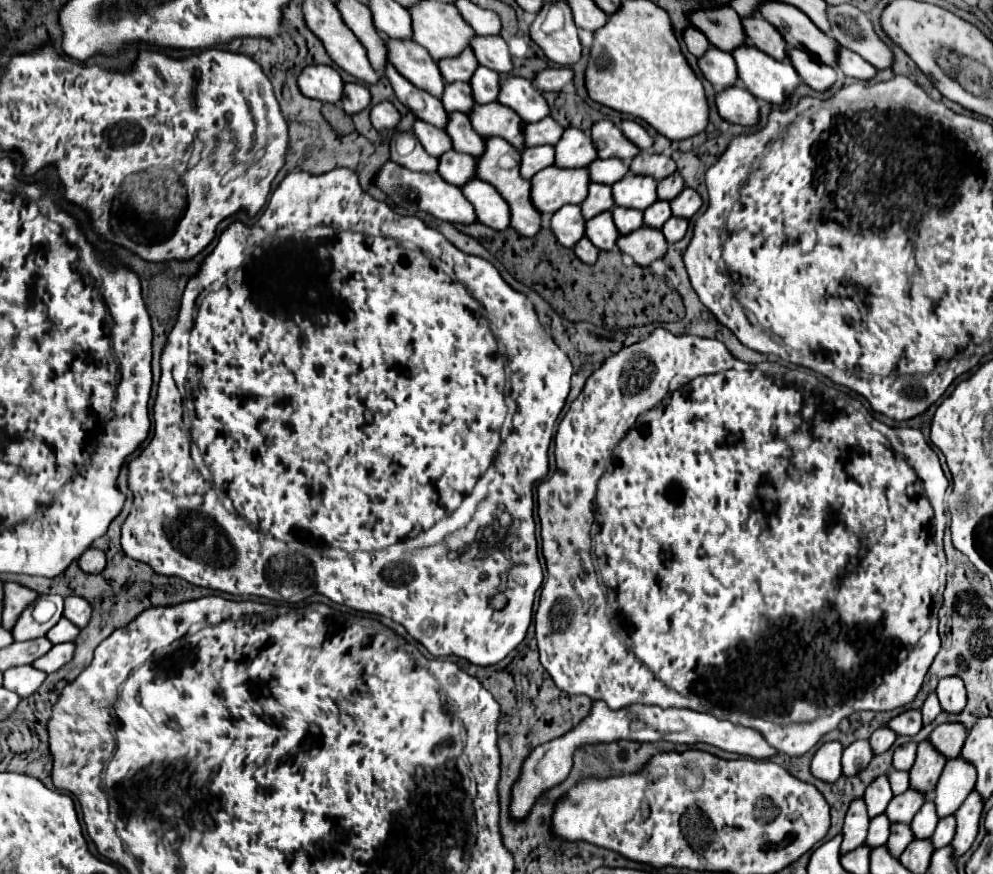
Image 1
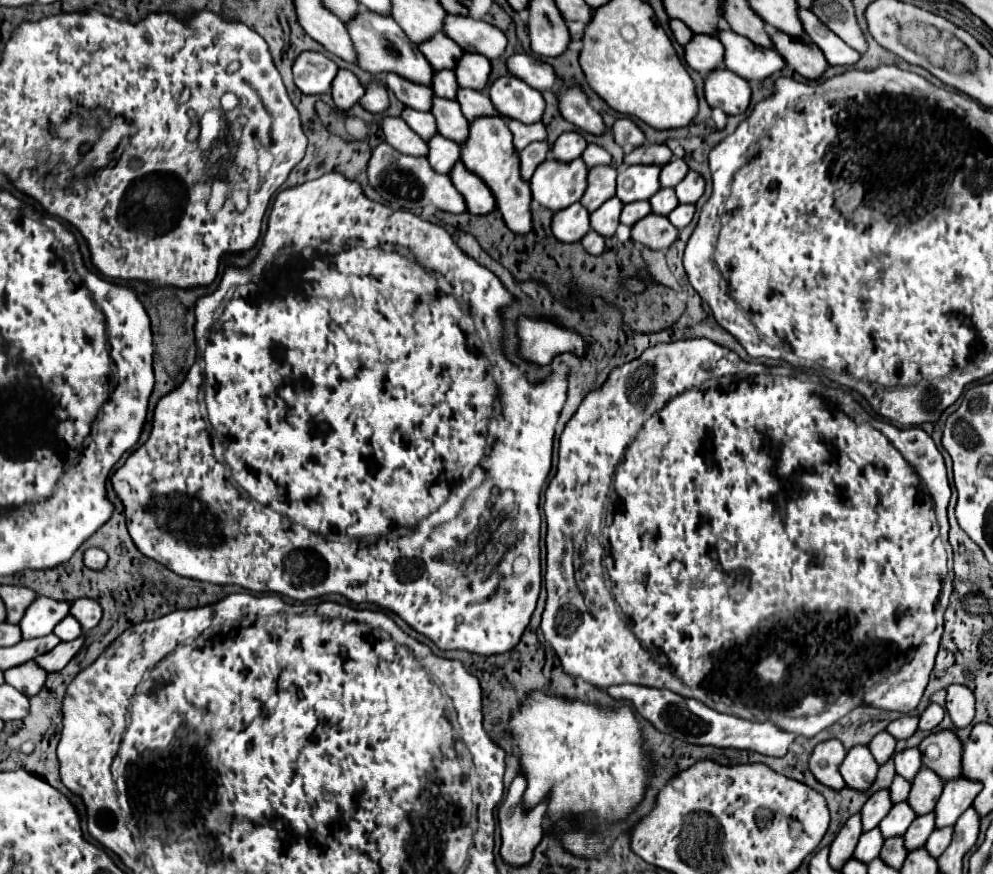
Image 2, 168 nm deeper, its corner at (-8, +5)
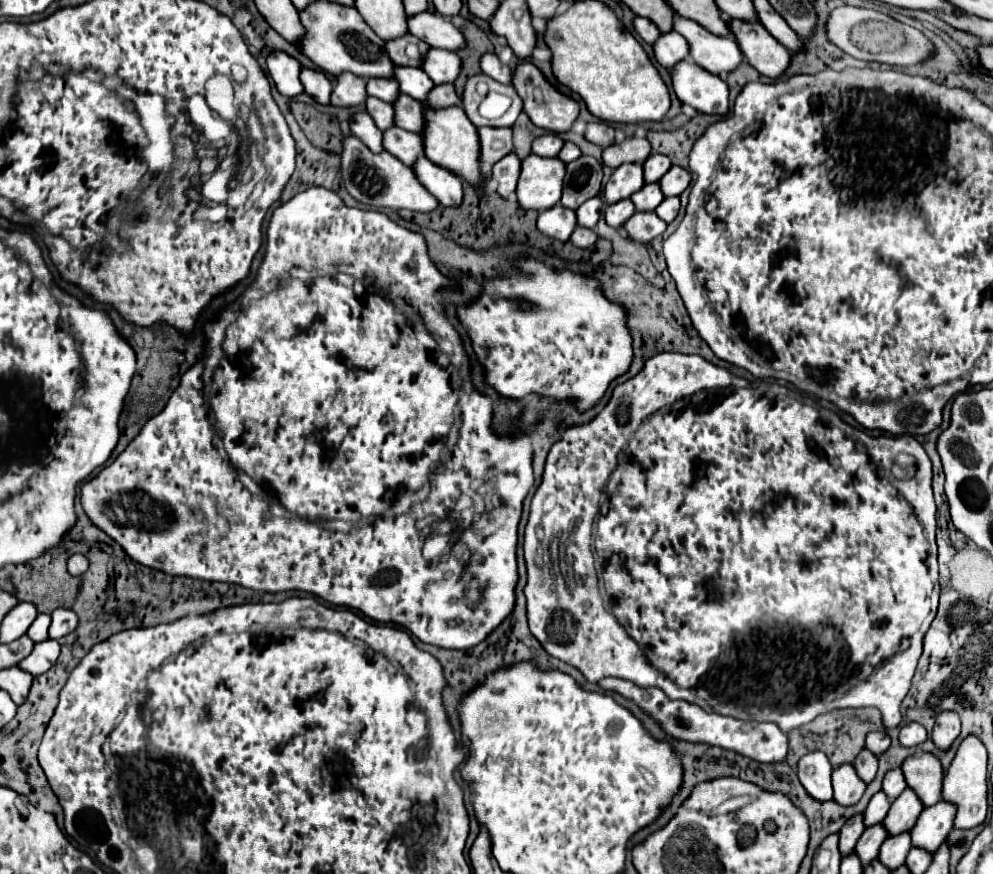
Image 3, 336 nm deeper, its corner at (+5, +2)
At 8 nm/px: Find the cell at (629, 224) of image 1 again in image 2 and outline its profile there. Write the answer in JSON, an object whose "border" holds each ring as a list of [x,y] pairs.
{"border":[[[649,201],[627,203],[627,205],[623,205],[623,211],[621,211],[621,223],[633,227],[637,221],[641,221],[643,217],[647,217],[649,213],[651,213],[651,205],[649,205]]]}

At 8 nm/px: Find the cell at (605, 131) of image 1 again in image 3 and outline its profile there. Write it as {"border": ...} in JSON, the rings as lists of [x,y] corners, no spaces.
{"border":[[[528,60],[518,62],[514,66],[512,74],[514,74],[512,76],[512,86],[518,92],[518,96],[522,98],[524,112],[528,114],[532,124],[536,124],[538,128],[550,130],[550,132],[566,132],[566,130],[570,130],[570,126],[578,118],[578,110],[580,110],[578,104],[570,96],[560,94],[552,84],[548,84],[546,78],[538,72],[538,68],[532,62],[528,62]]]}

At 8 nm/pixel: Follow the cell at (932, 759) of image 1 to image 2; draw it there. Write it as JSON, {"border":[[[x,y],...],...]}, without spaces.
{"border":[[[921,767],[917,777],[911,781],[911,793],[909,793],[909,805],[913,805],[917,815],[925,815],[935,809],[935,803],[943,791],[943,779],[927,767]]]}

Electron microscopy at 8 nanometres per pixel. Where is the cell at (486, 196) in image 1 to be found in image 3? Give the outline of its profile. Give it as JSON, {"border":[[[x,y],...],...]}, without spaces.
{"border":[[[418,156],[418,160],[412,164],[414,176],[418,182],[442,204],[442,206],[454,206],[462,202],[462,182],[454,172],[448,172],[446,168],[440,168],[438,164],[426,160],[426,156]]]}

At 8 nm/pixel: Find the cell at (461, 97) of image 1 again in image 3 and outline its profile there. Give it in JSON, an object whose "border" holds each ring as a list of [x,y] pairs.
{"border":[[[396,66],[394,78],[400,86],[400,92],[404,90],[404,94],[408,94],[410,98],[420,100],[420,102],[426,102],[426,92],[430,92],[430,88],[434,86],[434,82],[430,82],[430,78],[420,68]]]}

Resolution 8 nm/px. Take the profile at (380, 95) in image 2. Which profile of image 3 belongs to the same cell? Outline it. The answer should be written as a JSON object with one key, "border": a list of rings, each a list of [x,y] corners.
{"border":[[[350,72],[336,76],[334,90],[330,96],[332,106],[360,106],[366,100],[366,80]]]}

